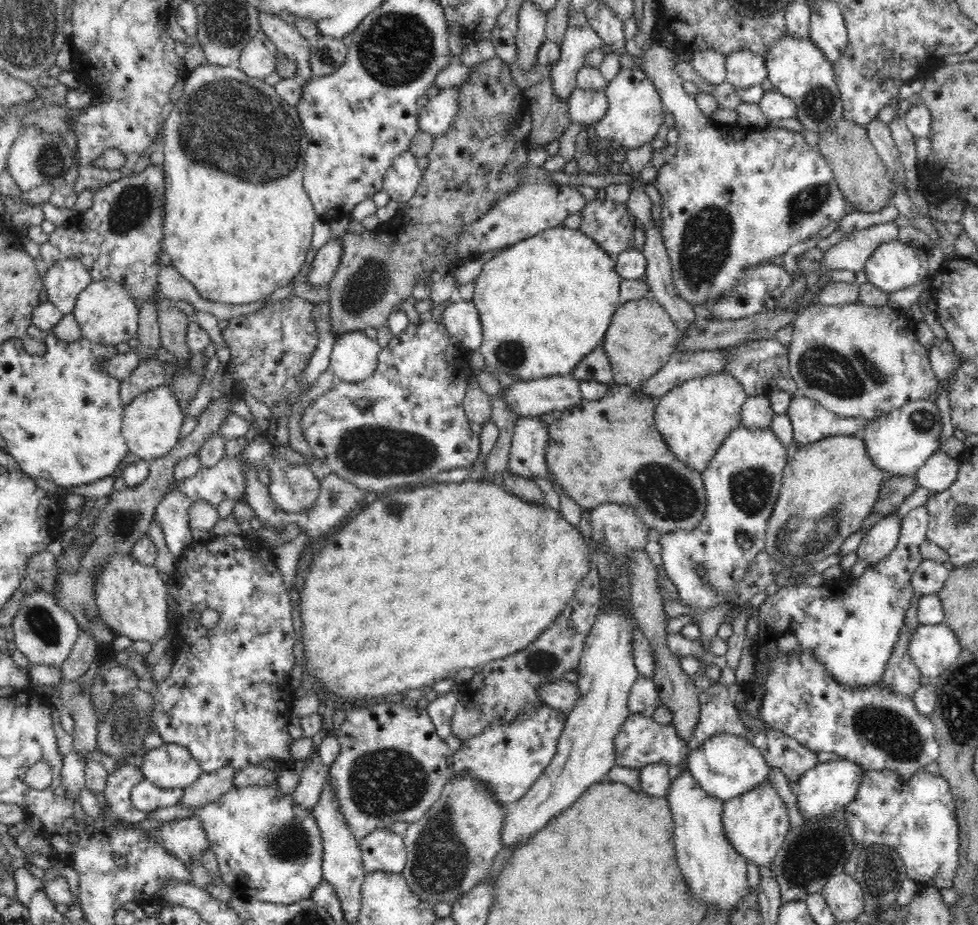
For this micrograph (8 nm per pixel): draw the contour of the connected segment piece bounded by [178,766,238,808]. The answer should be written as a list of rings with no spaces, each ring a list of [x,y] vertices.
[[[218,768],[216,772],[210,774],[202,773],[198,781],[188,786],[179,798],[178,805],[186,808],[202,808],[206,804],[216,802],[222,794],[234,787],[234,778],[238,769]]]

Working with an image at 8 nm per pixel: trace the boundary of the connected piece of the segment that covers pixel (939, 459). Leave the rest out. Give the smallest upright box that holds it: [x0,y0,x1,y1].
[917,450,959,493]

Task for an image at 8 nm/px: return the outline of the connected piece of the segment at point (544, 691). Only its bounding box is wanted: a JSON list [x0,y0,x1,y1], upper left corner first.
[538,679,580,715]

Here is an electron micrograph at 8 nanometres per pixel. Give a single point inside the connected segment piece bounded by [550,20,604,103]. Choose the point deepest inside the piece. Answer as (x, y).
(580, 39)

